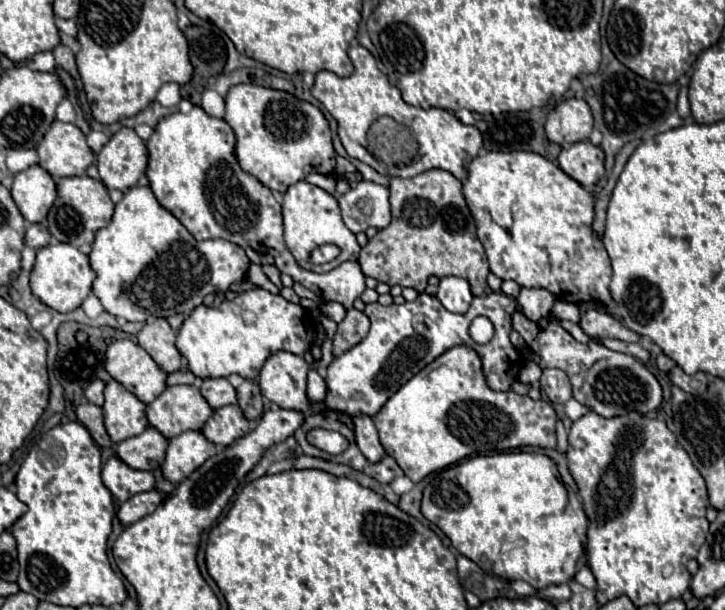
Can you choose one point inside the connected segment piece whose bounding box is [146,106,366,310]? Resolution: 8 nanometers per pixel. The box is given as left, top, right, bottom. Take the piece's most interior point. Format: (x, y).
(193, 173)

